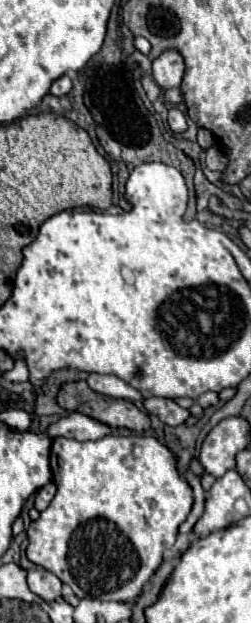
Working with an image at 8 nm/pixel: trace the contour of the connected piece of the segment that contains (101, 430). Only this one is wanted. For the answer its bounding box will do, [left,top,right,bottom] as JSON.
[48,413,114,439]

